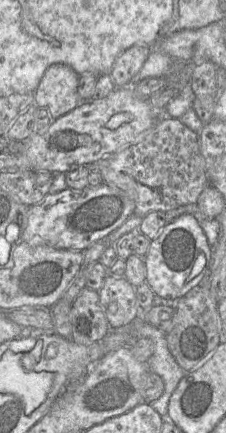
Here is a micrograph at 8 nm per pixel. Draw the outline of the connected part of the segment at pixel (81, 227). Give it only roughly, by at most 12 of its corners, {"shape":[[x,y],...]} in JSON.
{"shape":[[104,182],[48,193],[22,240],[84,251],[134,214]]}

